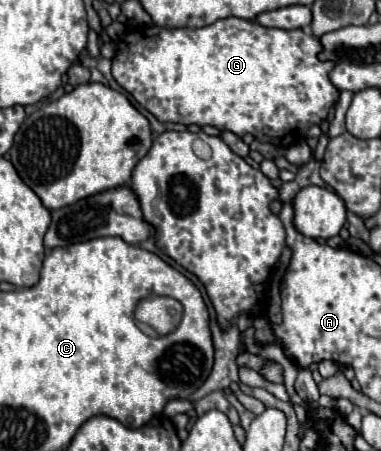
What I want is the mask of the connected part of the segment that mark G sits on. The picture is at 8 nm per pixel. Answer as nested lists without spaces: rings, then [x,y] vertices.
[[[228,17],[202,29],[130,29],[118,43],[118,53],[112,59],[112,75],[160,121],[212,125],[220,131],[232,131],[238,137],[254,135],[260,143],[272,143],[284,149],[302,141],[308,127],[326,121],[330,109],[338,105],[340,91],[328,77],[336,63],[318,59],[320,53],[320,39],[302,29],[268,29],[246,19]]]

